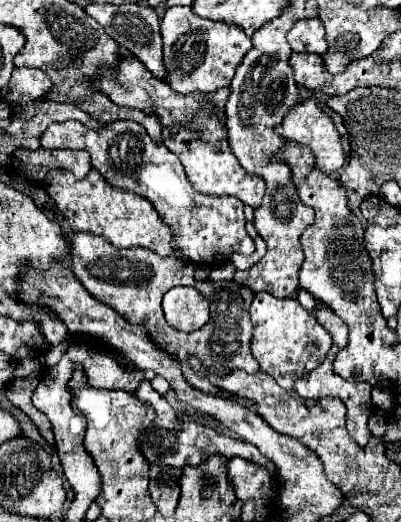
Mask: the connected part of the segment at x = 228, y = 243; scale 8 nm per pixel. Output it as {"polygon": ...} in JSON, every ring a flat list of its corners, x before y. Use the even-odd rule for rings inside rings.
{"polygon":[[79,121,51,123,41,137,41,147,87,151,91,155,93,169,97,169,107,183,145,197,157,209,161,219,169,223,177,259,193,265,217,267,227,263,233,253,251,255,255,251,255,243,245,231,245,205,231,195,213,197,197,193,191,187,177,155,163,145,155,145,147,131,135,121,115,121,103,129,89,129]]}

